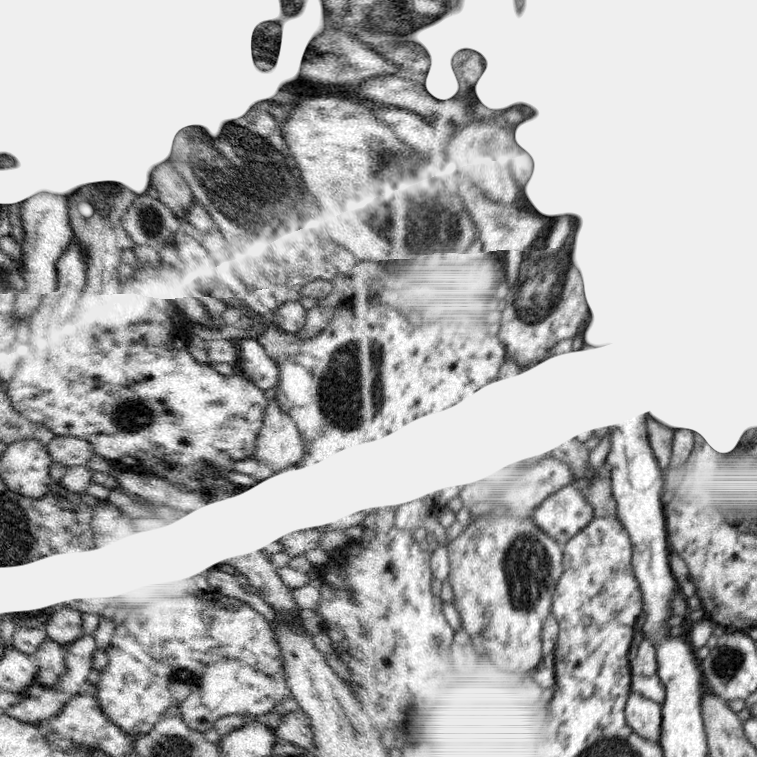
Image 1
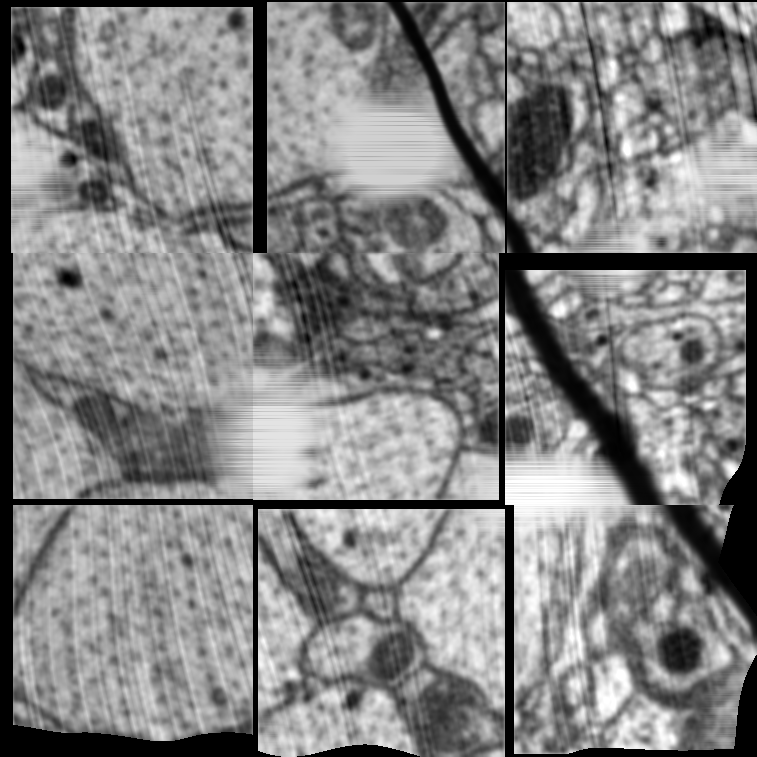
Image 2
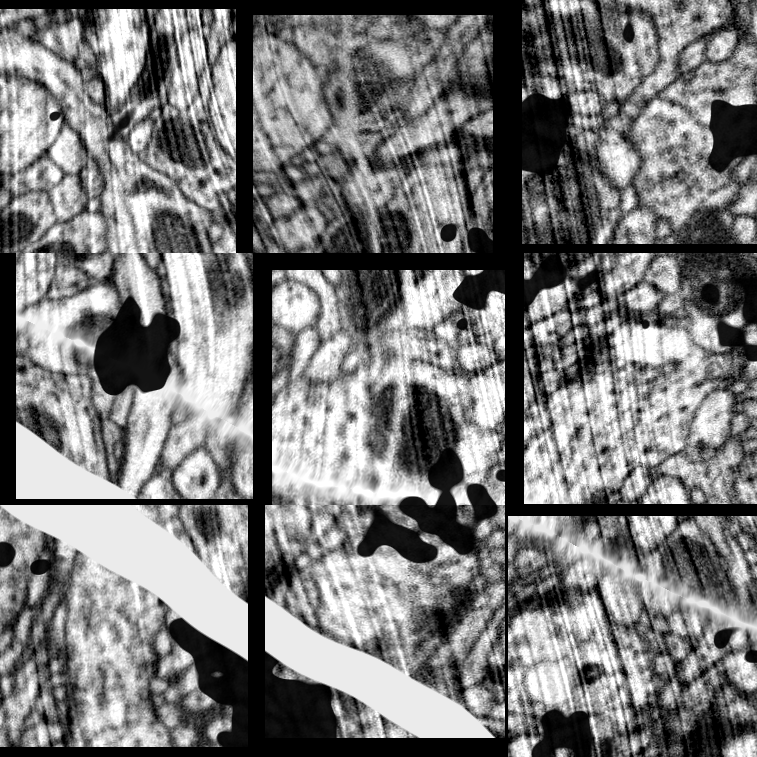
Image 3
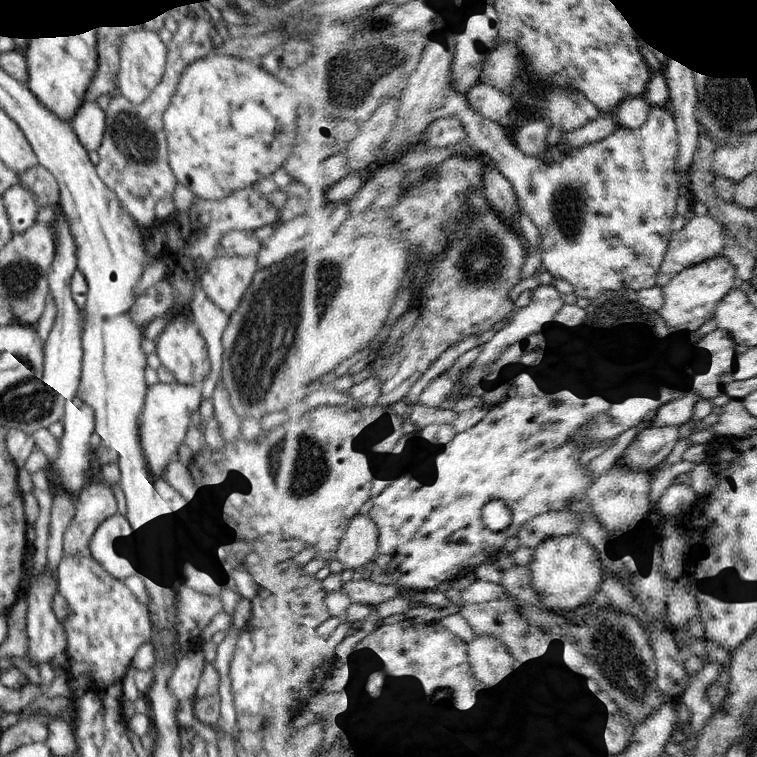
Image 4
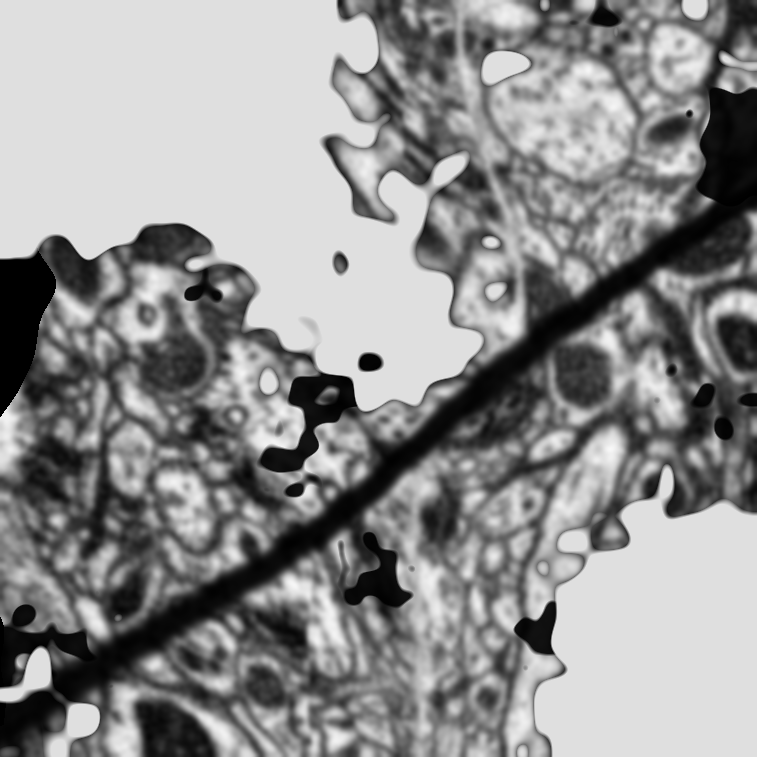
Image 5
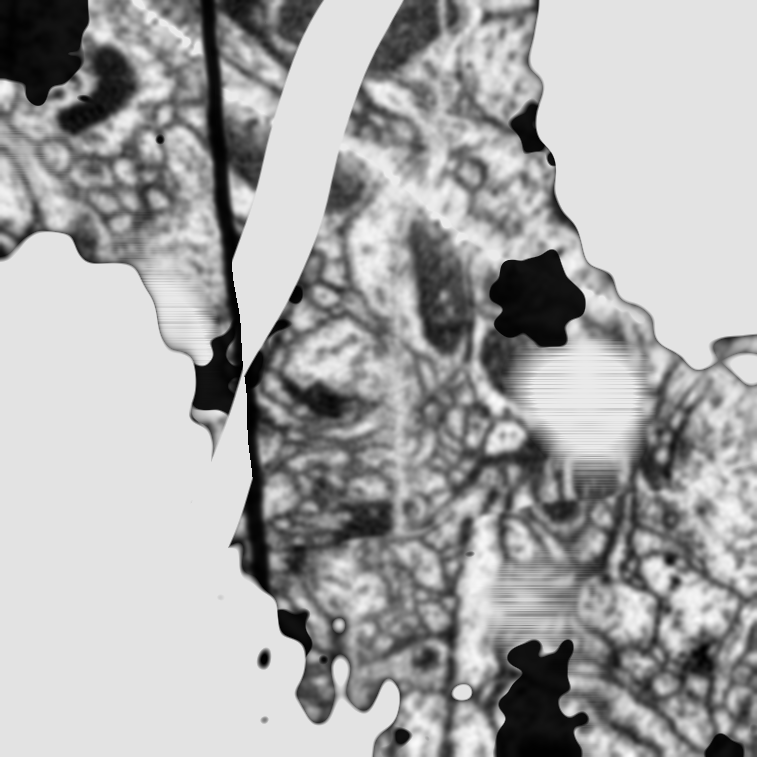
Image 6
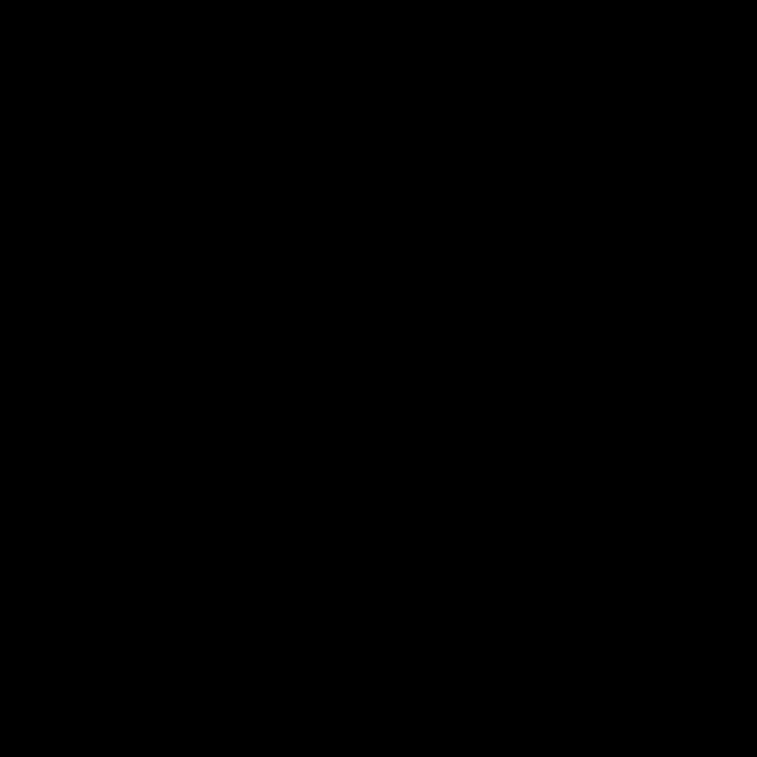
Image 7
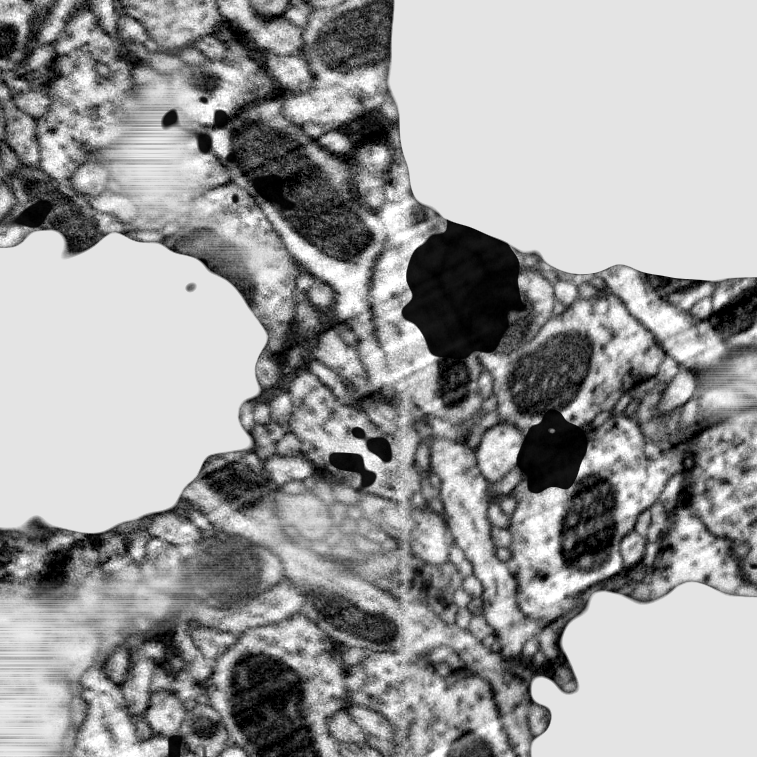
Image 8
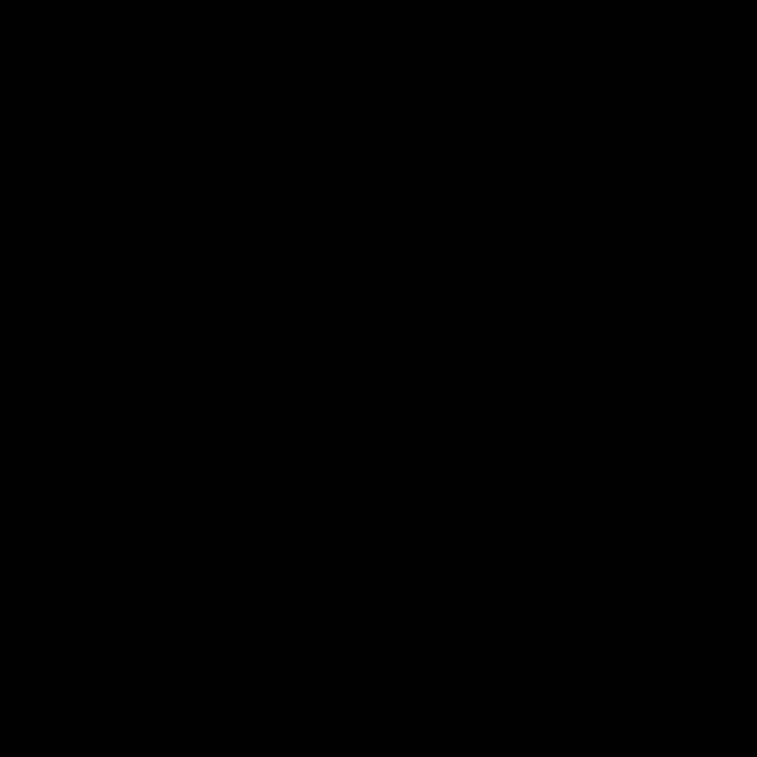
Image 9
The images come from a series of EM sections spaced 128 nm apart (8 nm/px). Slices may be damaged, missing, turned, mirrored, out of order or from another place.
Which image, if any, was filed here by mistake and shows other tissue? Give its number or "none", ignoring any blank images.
2

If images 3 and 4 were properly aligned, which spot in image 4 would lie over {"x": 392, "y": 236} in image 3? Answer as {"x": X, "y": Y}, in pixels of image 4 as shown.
{"x": 329, "y": 276}

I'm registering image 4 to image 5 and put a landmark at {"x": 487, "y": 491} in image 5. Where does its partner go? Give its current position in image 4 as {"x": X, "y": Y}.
{"x": 238, "y": 581}

